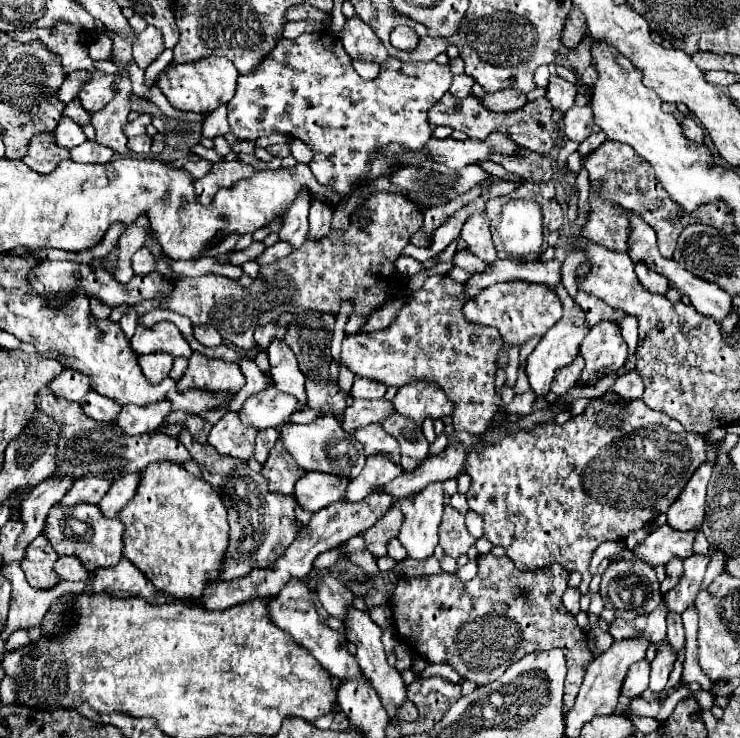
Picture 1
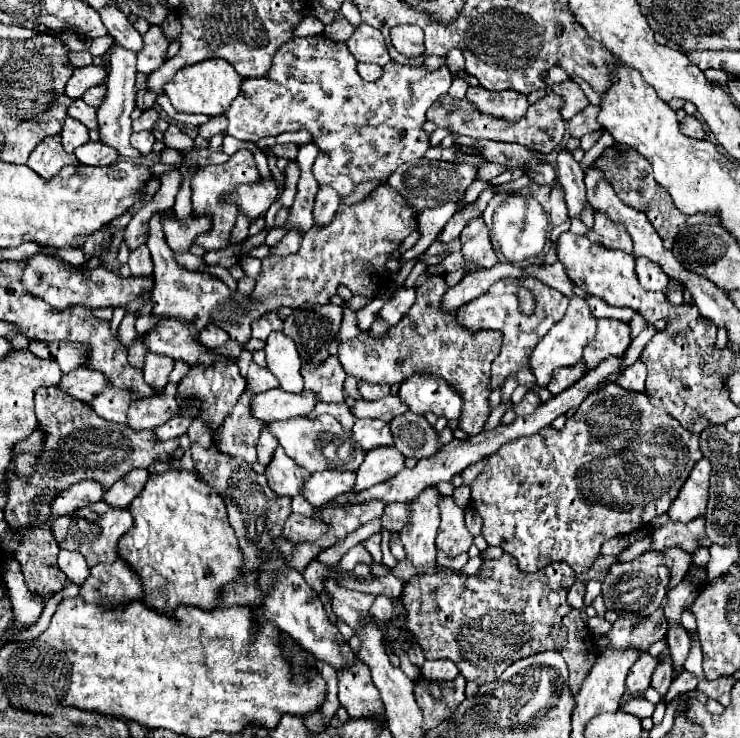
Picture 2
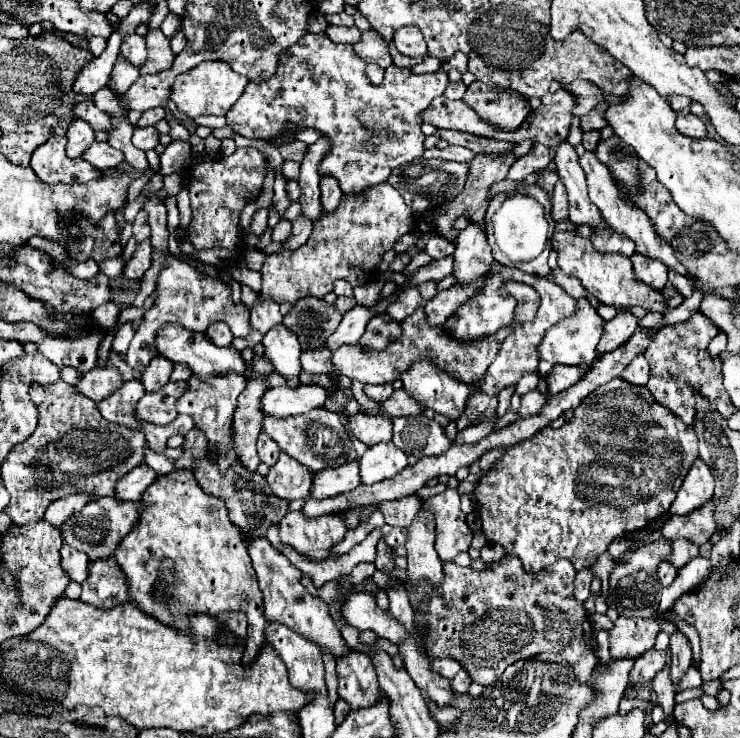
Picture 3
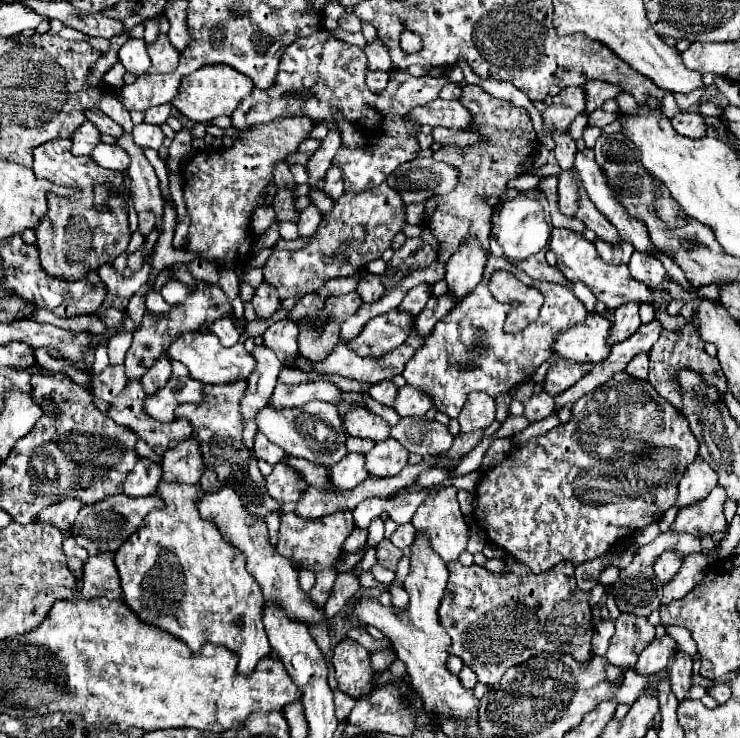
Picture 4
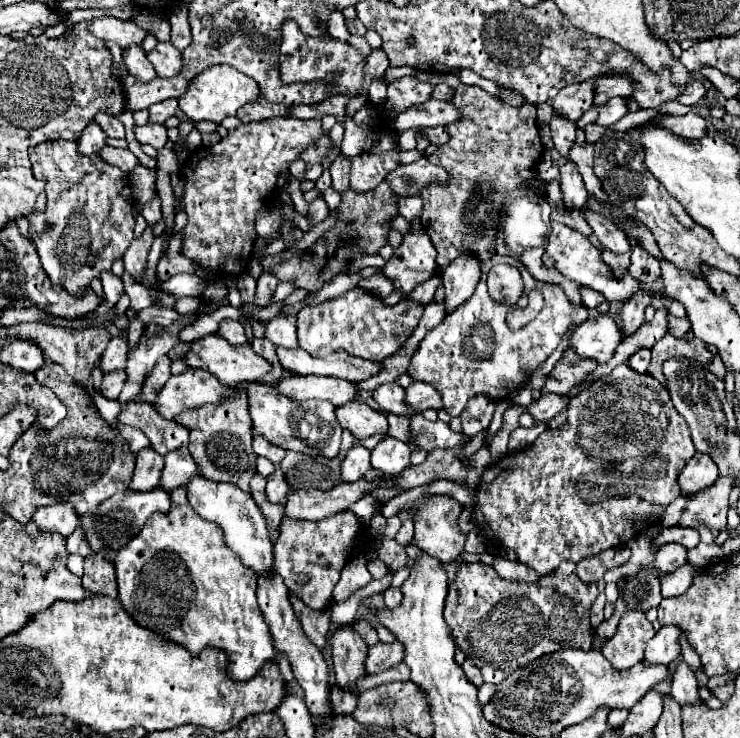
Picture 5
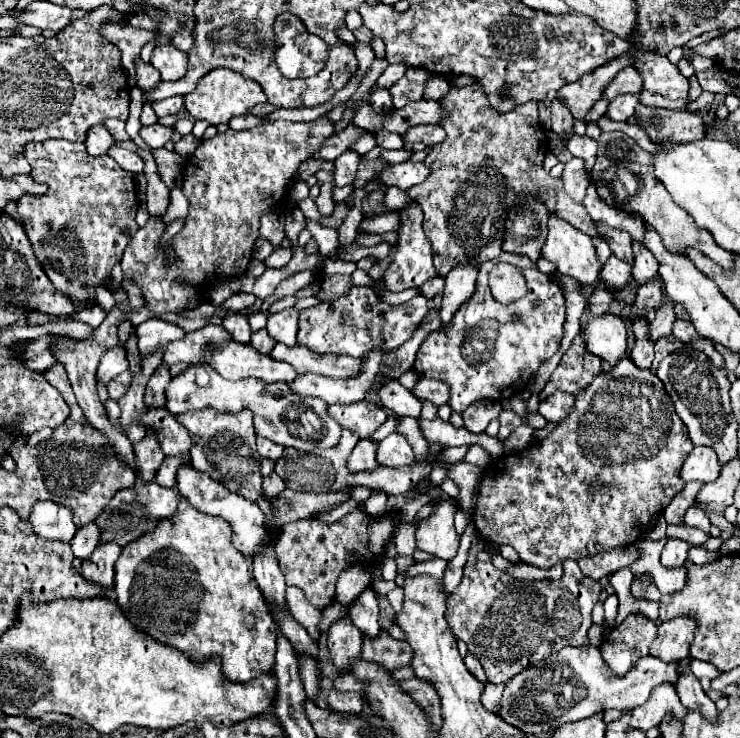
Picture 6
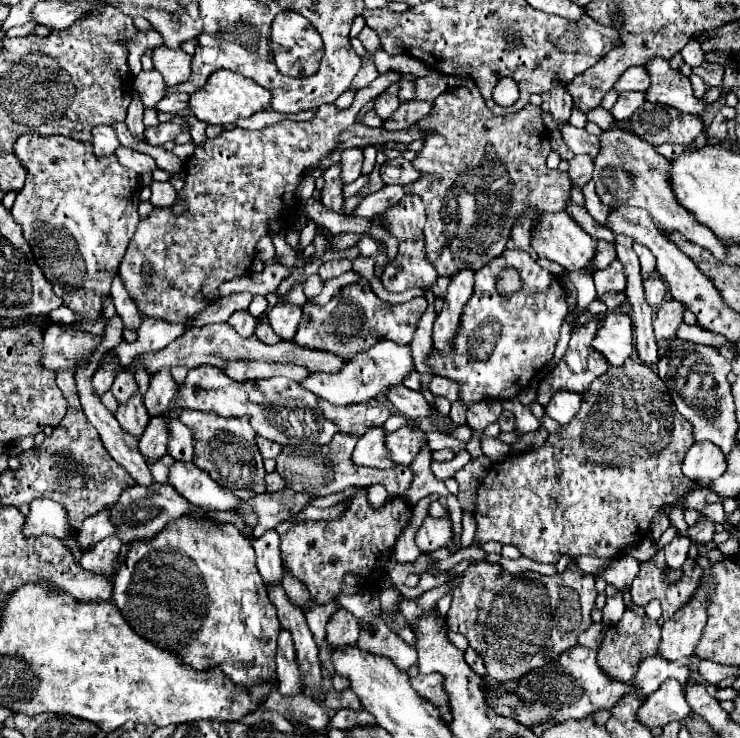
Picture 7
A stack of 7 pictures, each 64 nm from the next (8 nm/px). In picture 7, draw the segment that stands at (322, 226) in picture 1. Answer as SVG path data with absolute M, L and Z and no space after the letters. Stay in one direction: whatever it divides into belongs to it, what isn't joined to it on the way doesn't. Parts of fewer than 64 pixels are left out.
M348 148L342 152L342 172L340 172L340 180L344 180L344 184L354 182L360 174L362 174L362 148Z

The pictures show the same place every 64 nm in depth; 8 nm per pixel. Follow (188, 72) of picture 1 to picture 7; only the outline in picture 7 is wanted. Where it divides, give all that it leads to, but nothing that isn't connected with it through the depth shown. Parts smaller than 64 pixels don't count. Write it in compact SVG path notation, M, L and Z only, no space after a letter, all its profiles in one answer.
M216 70L206 80L204 88L190 94L190 110L194 112L194 116L206 124L218 124L218 126L232 124L236 118L248 118L254 112L264 110L266 106L270 106L270 92L258 86L254 80L244 78L230 70Z

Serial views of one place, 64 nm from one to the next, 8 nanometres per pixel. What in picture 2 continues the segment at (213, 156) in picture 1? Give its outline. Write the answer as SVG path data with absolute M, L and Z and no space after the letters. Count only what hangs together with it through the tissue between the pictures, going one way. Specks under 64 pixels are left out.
M171 124L164 132L164 142L167 147L175 148L182 152L194 149L193 140L174 124Z

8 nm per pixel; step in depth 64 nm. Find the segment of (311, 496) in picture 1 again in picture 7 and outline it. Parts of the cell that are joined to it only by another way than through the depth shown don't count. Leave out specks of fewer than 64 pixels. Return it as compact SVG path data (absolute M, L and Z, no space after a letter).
M372 428L368 430L364 436L360 436L354 454L352 454L352 462L356 466L370 466L370 468L392 468L396 466L392 460L386 458L388 450L384 448L384 430L382 428Z

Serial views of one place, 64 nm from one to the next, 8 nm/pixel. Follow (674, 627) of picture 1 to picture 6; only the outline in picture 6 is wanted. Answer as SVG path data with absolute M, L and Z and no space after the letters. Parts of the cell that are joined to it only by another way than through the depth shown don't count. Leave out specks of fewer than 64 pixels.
M686 670L686 672L680 672L678 680L676 680L676 692L680 696L680 702L690 708L690 710L698 710L702 716L714 720L718 710L714 706L714 702L704 694L698 678Z

